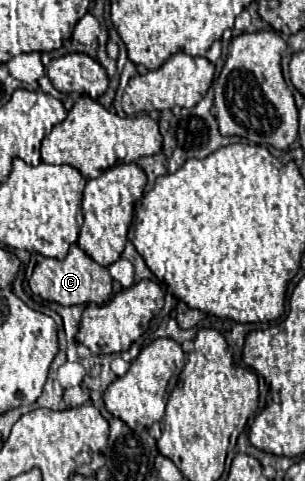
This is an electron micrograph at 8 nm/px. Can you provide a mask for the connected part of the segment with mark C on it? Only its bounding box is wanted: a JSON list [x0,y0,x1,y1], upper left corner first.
[29,244,113,306]

